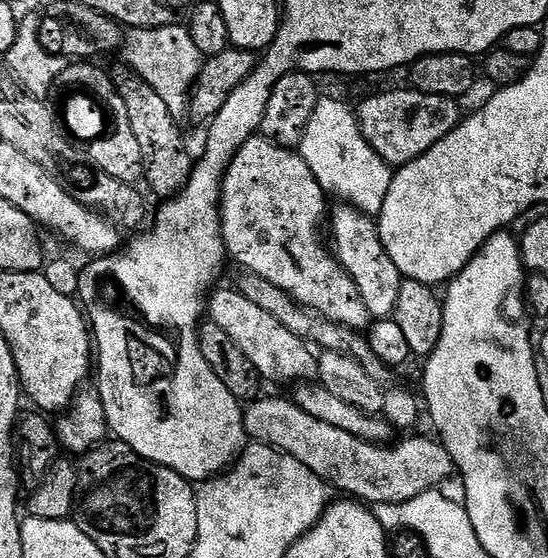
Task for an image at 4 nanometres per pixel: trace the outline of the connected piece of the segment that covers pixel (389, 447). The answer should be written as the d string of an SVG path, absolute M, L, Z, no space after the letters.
M258 398L249 401L243 407L245 435L253 443L280 450L286 456L298 460L298 464L310 468L310 472L314 472L314 476L327 482L333 491L341 490L344 493L341 495L351 496L373 507L378 504L402 504L406 500L414 500L414 496L422 496L422 492L437 489L441 485L439 482L446 481L451 474L453 477L452 457L439 441L431 442L428 438L404 436L401 437L404 438L401 442L396 440L391 444L376 445L359 439L358 436L352 436L340 428L334 428L331 424L316 420L287 399L285 401L282 398Z

